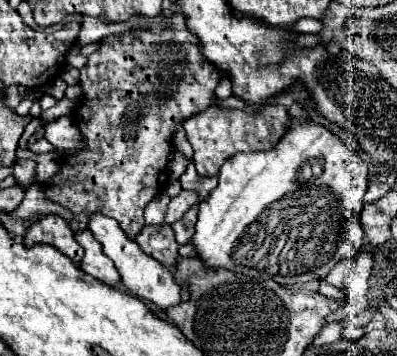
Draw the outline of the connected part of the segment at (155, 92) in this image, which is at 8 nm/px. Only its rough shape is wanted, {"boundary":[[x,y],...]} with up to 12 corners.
{"boundary":[[190,30],[98,42],[46,196],[134,240],[222,72]]}

